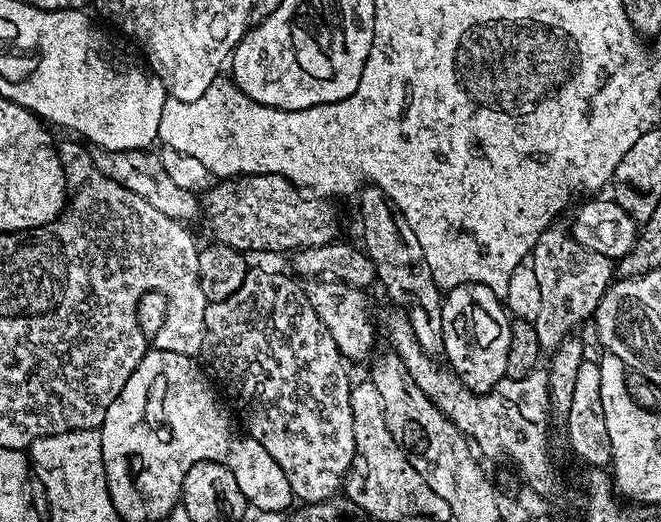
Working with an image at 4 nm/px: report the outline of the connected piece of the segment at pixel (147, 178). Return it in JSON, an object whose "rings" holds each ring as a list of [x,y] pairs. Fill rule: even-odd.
{"rings":[[[93,147],[90,155],[92,165],[98,170],[102,170],[102,174],[106,174],[106,178],[114,178],[114,182],[126,186],[126,190],[134,190],[134,194],[146,198],[146,202],[150,202],[150,206],[154,206],[154,210],[158,210],[158,214],[166,214],[166,218],[181,222],[189,222],[188,220],[194,219],[195,216],[197,219],[201,215],[202,206],[198,201],[197,193],[180,189],[177,183],[166,174],[165,167],[162,166],[160,157],[155,151],[147,148],[106,150]]]}

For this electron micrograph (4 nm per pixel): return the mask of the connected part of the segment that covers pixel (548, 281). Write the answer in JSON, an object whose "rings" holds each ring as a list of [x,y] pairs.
{"rings":[[[549,226],[532,247],[530,266],[542,286],[542,307],[538,309],[535,326],[541,349],[554,350],[569,339],[584,319],[596,311],[598,302],[614,280],[614,262],[609,256],[586,250],[565,229]]]}

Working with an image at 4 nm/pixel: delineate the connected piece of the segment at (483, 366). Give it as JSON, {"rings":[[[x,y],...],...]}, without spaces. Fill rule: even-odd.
{"rings":[[[481,284],[447,289],[443,297],[442,338],[447,367],[470,391],[483,394],[506,377],[506,353],[510,350],[510,313],[497,293]]]}

